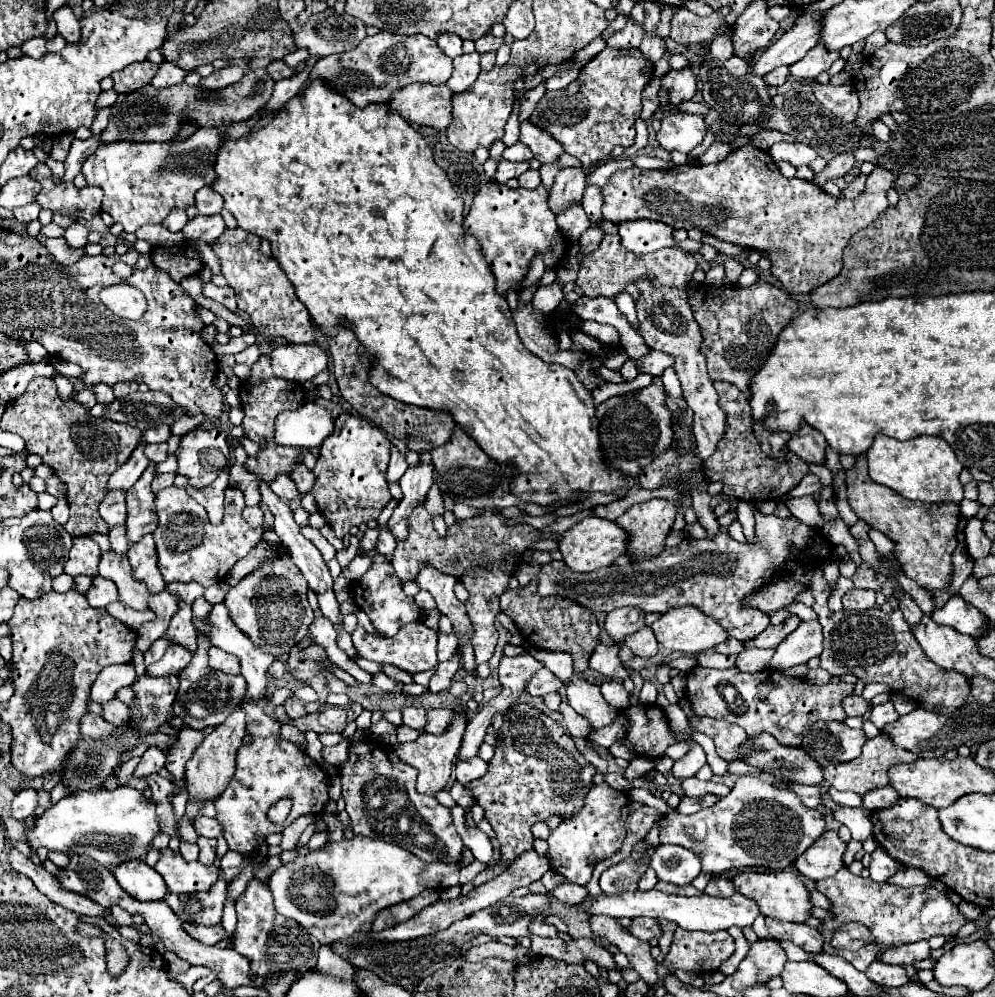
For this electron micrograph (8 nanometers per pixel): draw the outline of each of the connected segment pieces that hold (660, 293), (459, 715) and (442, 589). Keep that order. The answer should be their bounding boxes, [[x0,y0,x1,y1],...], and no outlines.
[[635,277,727,459],[393,709,467,795],[417,567,473,659]]

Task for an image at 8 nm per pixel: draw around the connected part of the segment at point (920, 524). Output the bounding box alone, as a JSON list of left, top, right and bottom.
[847,455,959,607]

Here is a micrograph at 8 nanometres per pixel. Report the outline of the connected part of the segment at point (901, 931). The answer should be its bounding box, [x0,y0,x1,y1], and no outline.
[815,867,967,971]

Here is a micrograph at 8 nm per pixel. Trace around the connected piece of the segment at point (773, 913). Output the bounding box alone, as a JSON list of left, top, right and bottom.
[733,871,811,923]

